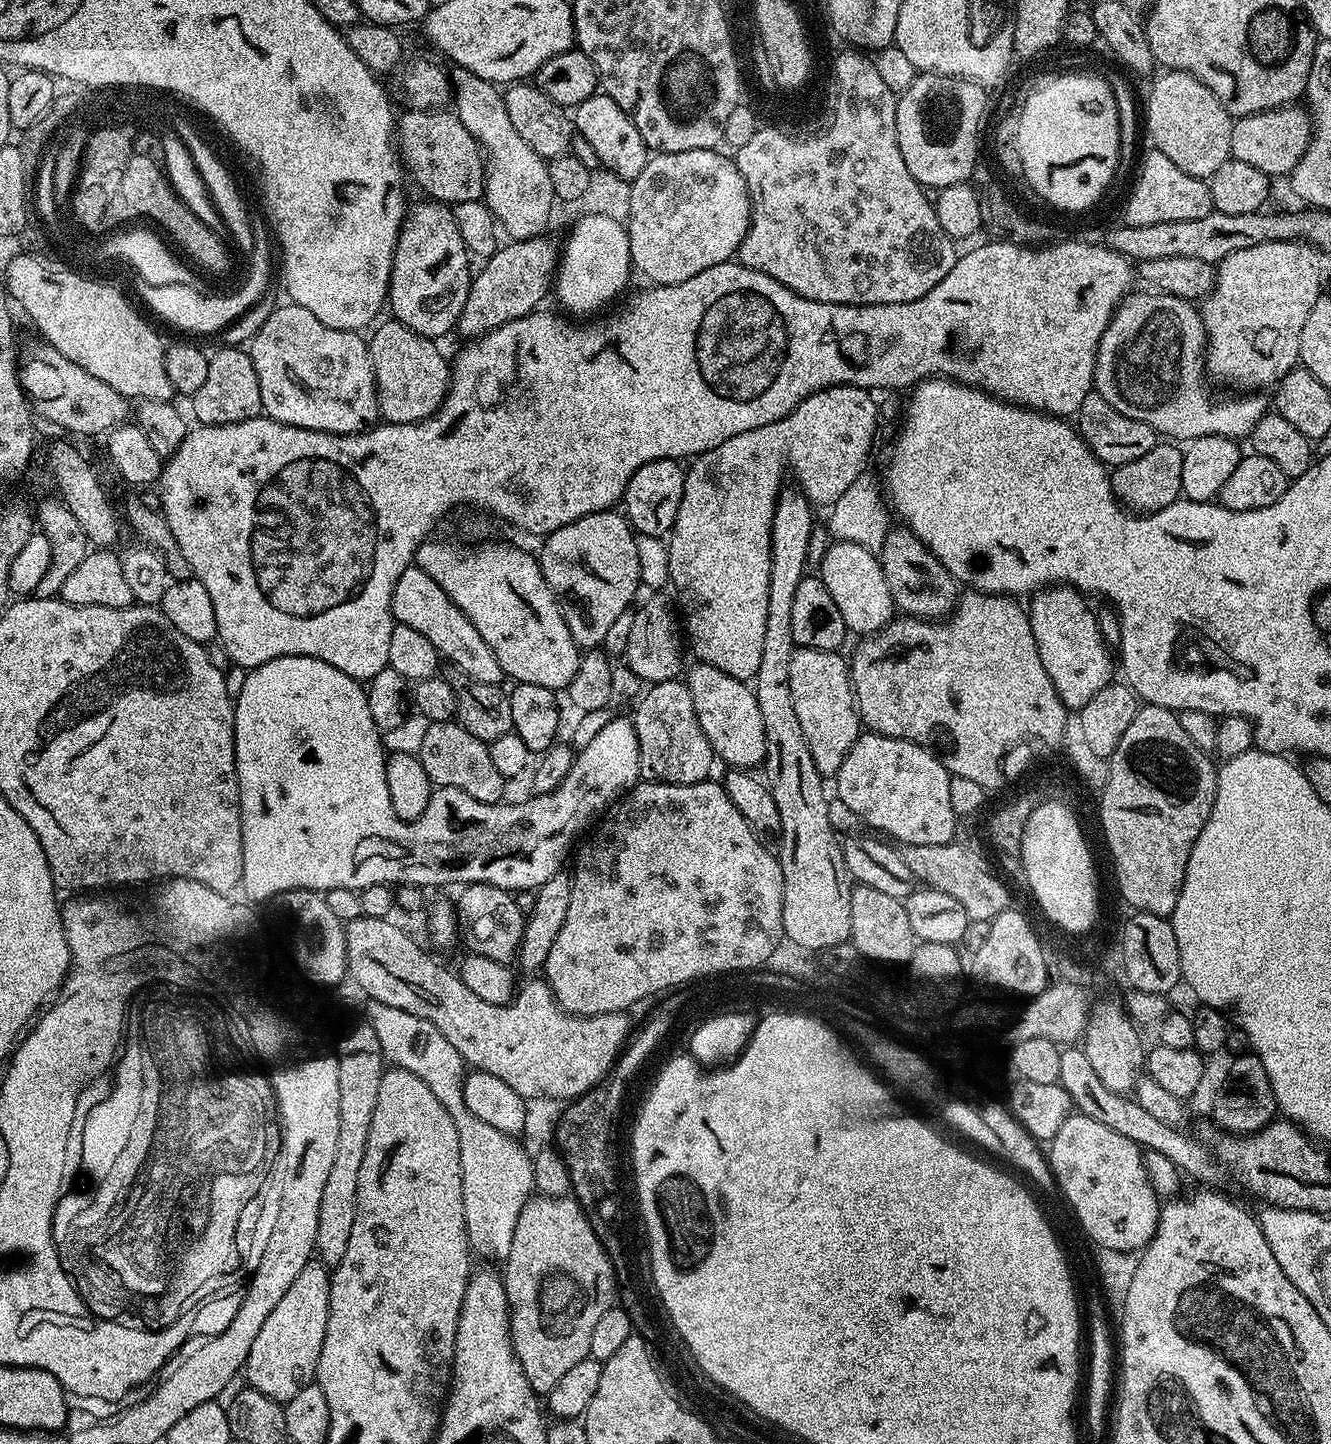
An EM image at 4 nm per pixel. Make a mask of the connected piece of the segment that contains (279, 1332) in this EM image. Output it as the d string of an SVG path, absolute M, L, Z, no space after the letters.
M318 1258L308 1261L306 1266L302 1266L302 1271L298 1273L298 1278L286 1290L286 1294L278 1301L278 1306L270 1313L270 1318L262 1322L261 1329L258 1330L258 1338L254 1338L254 1346L250 1346L248 1361L243 1366L243 1371L248 1372L247 1383L266 1398L274 1398L279 1404L287 1404L298 1390L302 1390L305 1384L313 1383L316 1375L316 1363L322 1354L322 1342L326 1338L326 1318L330 1310L330 1275L329 1265L324 1264Z

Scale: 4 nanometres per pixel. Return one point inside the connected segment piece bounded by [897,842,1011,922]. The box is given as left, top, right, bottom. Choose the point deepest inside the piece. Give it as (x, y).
(957, 870)

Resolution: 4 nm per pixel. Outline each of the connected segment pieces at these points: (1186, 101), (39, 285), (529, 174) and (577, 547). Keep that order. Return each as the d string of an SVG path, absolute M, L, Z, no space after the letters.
M1164 70L1148 92L1148 136L1151 147L1162 150L1178 170L1207 180L1232 154L1230 134L1234 117L1198 78L1189 72Z
M19 254L8 264L2 276L3 283L8 285L9 297L32 319L32 324L41 332L43 339L47 343L52 344L66 358L70 358L70 362L74 362L78 366L82 366L82 370L86 370L86 374L94 374L94 378L98 378L98 382L106 382L106 386L110 386L110 390L118 390L118 394L122 394L129 401L139 402L142 400L172 400L174 393L170 386L170 378L166 378L166 358L164 357L165 341L160 341L160 336L155 332L153 325L141 324L140 315L136 308L129 310L129 299L121 299L116 292L109 291L106 287L97 287L97 284L84 283L83 280L76 279L76 276L67 276L64 273L48 272L48 267L43 265L42 260L37 256L27 254Z
M453 67L450 79L454 89L454 111L457 118L479 142L486 153L484 170L484 199L489 210L495 217L495 222L501 229L509 232L513 241L529 240L535 236L543 236L549 231L548 223L552 220L552 204L557 203L554 186L550 186L550 170L548 161L534 154L534 149L518 134L514 122L510 118L510 110L505 93L486 78L478 78L478 74L470 74L470 70Z
M619 511L595 512L586 514L586 518L578 518L549 536L543 537L544 544L538 551L540 569L560 602L560 609L566 618L566 626L570 626L570 634L581 650L596 650L603 645L610 626L633 607L632 599L636 591L641 591L640 570L638 568L637 533Z

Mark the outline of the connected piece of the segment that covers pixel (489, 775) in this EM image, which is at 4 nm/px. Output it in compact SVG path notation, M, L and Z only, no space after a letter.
M434 720L429 723L426 735L422 737L422 750L418 753L422 769L426 770L433 785L447 790L457 788L466 790L470 798L478 798L478 802L499 804L505 799L504 784L506 777L498 774L494 762L490 759L488 744L474 738L470 730L466 730L458 722Z

